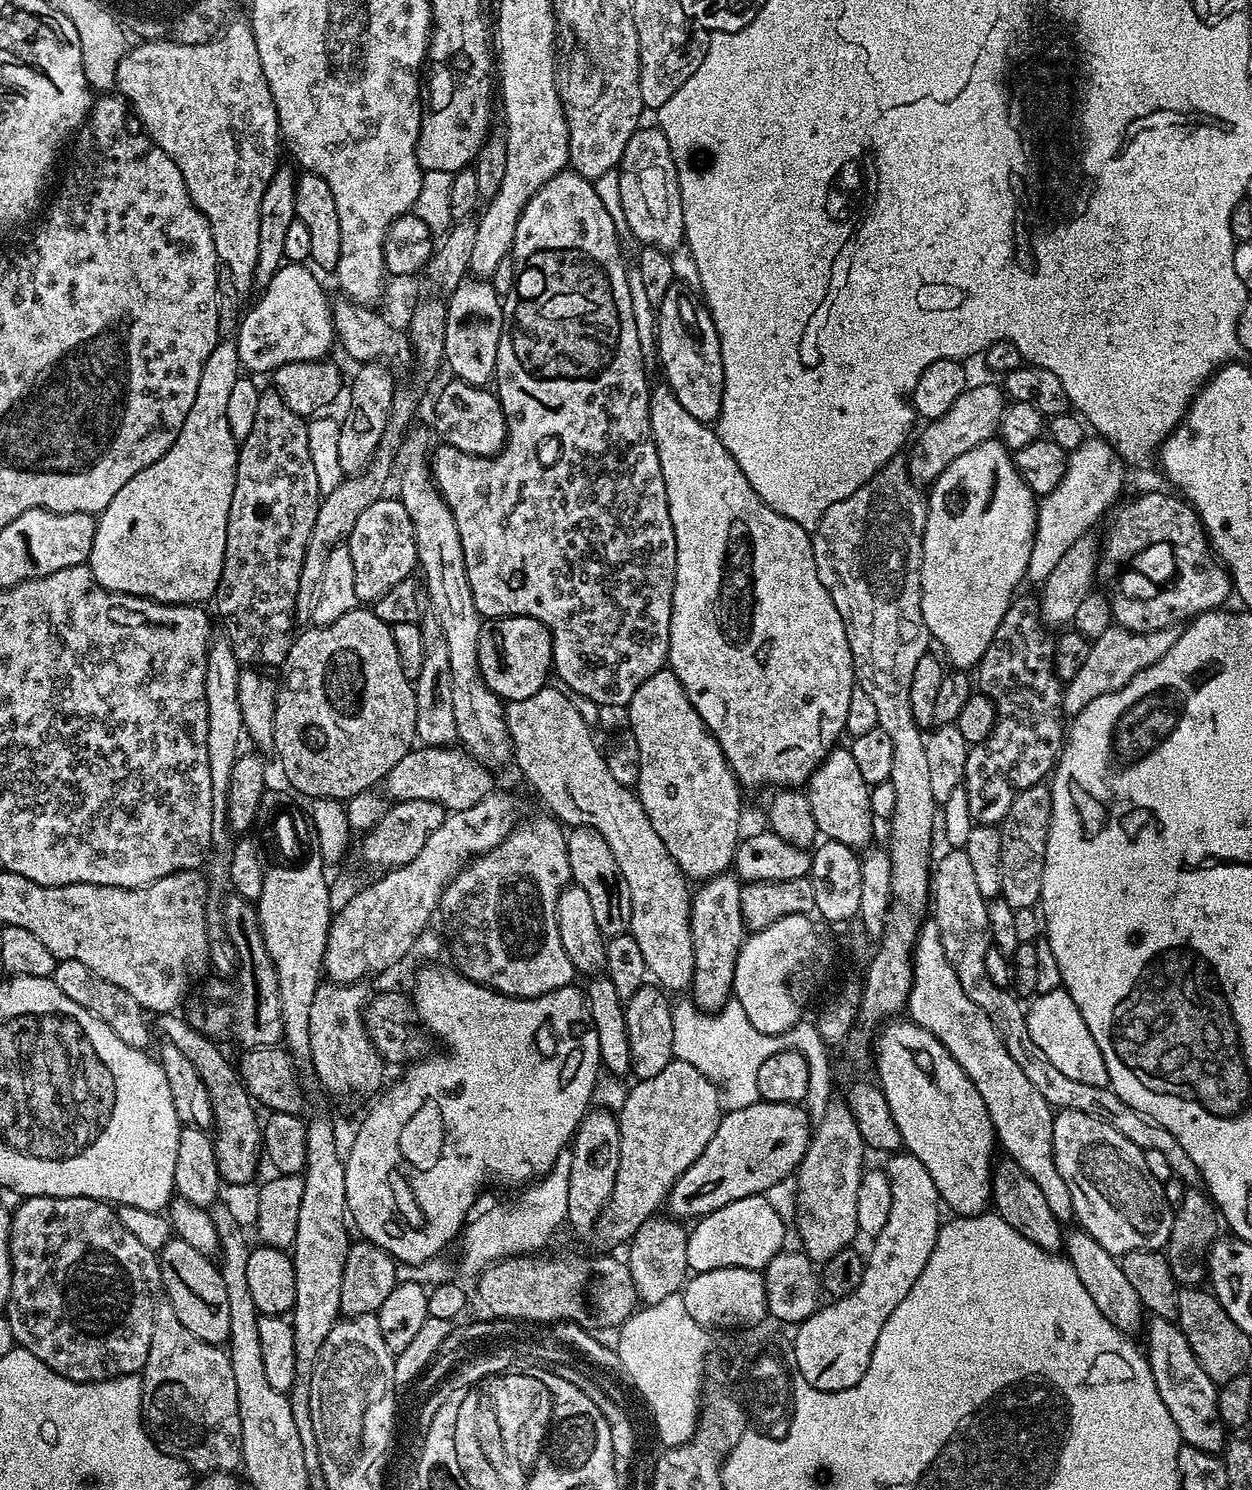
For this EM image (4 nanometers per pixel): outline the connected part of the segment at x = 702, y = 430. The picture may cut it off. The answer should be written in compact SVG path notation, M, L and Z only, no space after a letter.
M667 383L653 387L650 392L650 418L652 419L652 437L656 449L660 452L662 462L662 478L666 478L666 498L670 506L670 522L674 526L676 539L676 577L674 578L674 598L670 614L670 646L668 647L667 667L672 669L678 680L682 682L684 692L690 698L694 710L704 720L713 738L722 746L724 757L732 768L736 779L745 789L760 788L763 784L776 784L780 788L799 789L807 785L816 772L816 768L832 753L833 748L841 743L840 736L845 735L846 713L850 706L850 694L857 687L856 671L852 665L850 642L846 638L846 626L842 622L842 614L838 614L838 606L830 598L826 586L822 586L822 578L818 578L818 566L814 562L812 536L809 529L798 526L798 522L778 514L757 494L754 486L742 474L738 462L722 446L711 427L701 420L686 414L677 402Z

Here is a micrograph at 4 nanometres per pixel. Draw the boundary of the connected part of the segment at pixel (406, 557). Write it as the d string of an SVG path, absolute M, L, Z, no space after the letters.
M383 498L362 511L346 539L350 559L354 561L354 594L357 601L375 602L386 590L398 586L405 578L417 571L416 538L414 522L406 514L399 498Z

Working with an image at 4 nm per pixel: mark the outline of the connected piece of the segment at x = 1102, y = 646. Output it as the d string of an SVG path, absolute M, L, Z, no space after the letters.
M1119 626L1108 628L1106 634L1091 641L1086 662L1078 670L1078 674L1074 675L1072 680L1067 681L1064 690L1065 713L1075 718L1086 705L1094 702L1094 698L1126 686L1130 678L1134 678L1139 672L1146 670L1154 662L1158 662L1158 658L1162 658L1162 654L1166 654L1166 650L1174 646L1180 633L1181 629L1176 626L1163 628L1157 632L1134 632L1130 628Z

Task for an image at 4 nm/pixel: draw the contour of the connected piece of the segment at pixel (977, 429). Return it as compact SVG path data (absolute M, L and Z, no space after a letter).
M996 383L971 385L958 396L942 418L929 421L920 434L907 461L908 472L913 480L926 486L935 483L937 477L944 473L946 466L954 462L960 454L972 449L981 442L991 439L999 429L1001 414L1006 407L1006 396L1003 389Z

